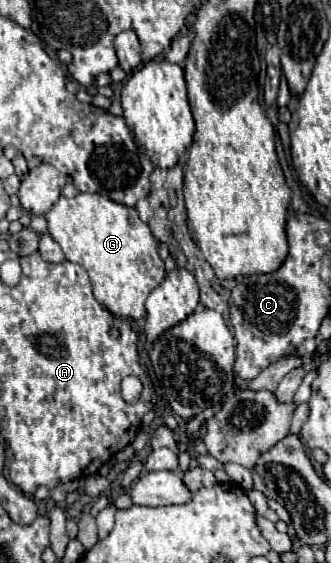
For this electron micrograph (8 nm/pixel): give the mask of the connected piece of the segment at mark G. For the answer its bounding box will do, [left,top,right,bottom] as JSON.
[45,194,165,318]

